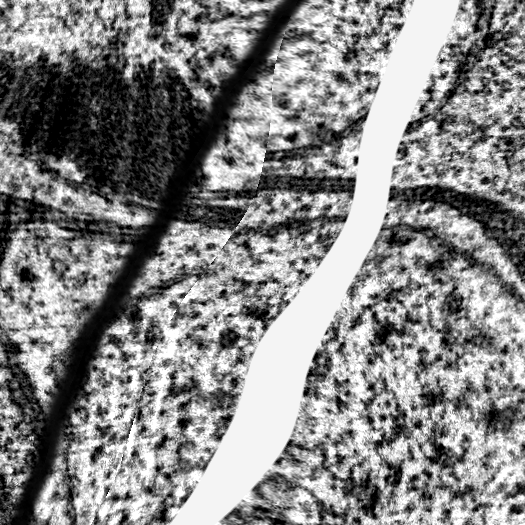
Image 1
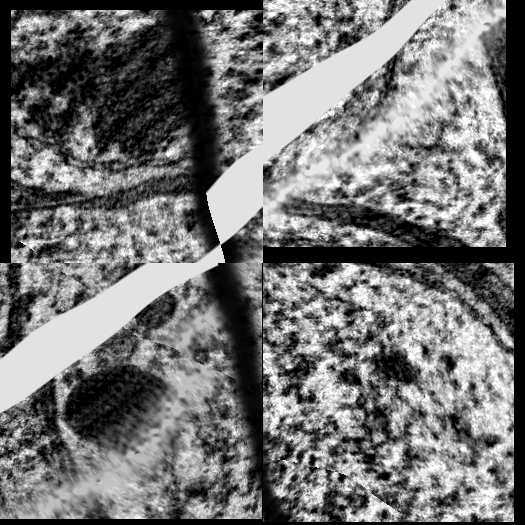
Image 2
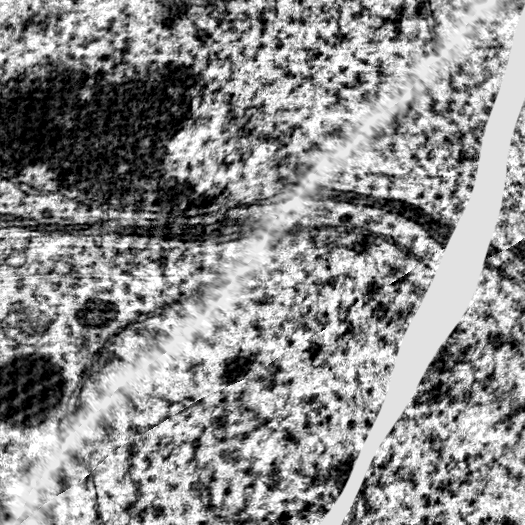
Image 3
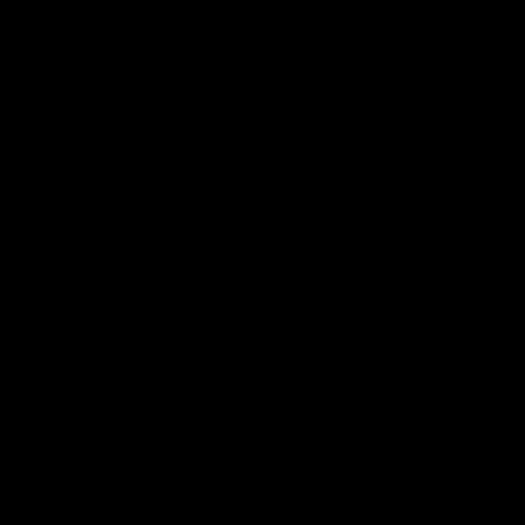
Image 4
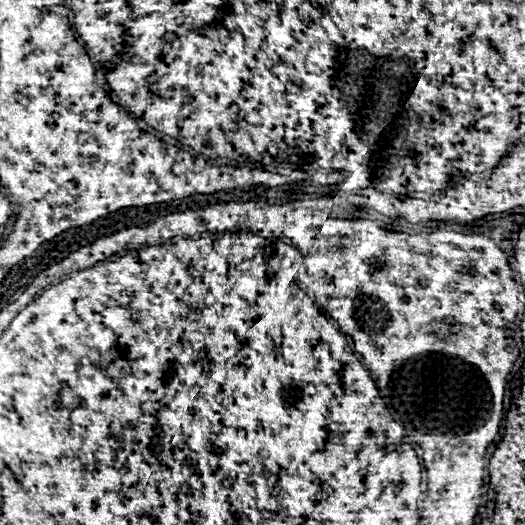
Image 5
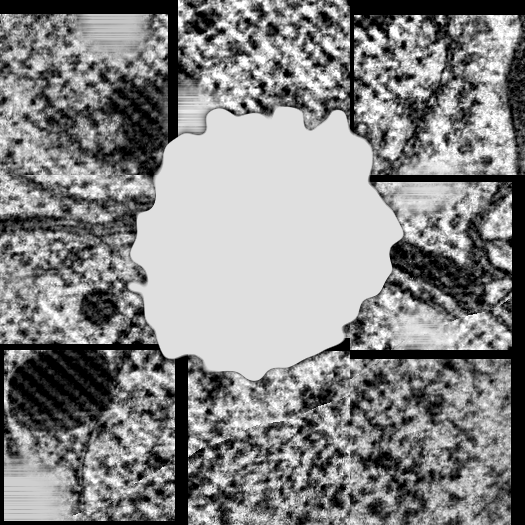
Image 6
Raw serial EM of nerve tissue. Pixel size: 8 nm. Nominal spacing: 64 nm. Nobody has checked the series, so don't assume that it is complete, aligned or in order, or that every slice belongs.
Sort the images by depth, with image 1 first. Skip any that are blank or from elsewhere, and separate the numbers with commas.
1, 3, 2, 5, 6

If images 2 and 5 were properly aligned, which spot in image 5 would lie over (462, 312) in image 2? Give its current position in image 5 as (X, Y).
(35, 304)

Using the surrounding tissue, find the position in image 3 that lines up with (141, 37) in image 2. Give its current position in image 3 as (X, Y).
(101, 82)

